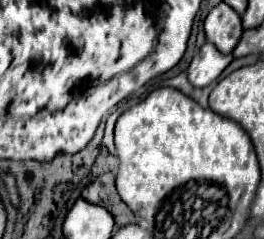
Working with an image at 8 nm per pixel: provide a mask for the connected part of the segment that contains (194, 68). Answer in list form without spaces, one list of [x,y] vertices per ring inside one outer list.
[[[205,43],[187,69],[189,83],[193,87],[211,85],[221,75],[221,71],[231,63],[231,59],[233,55],[221,55],[211,43]]]

